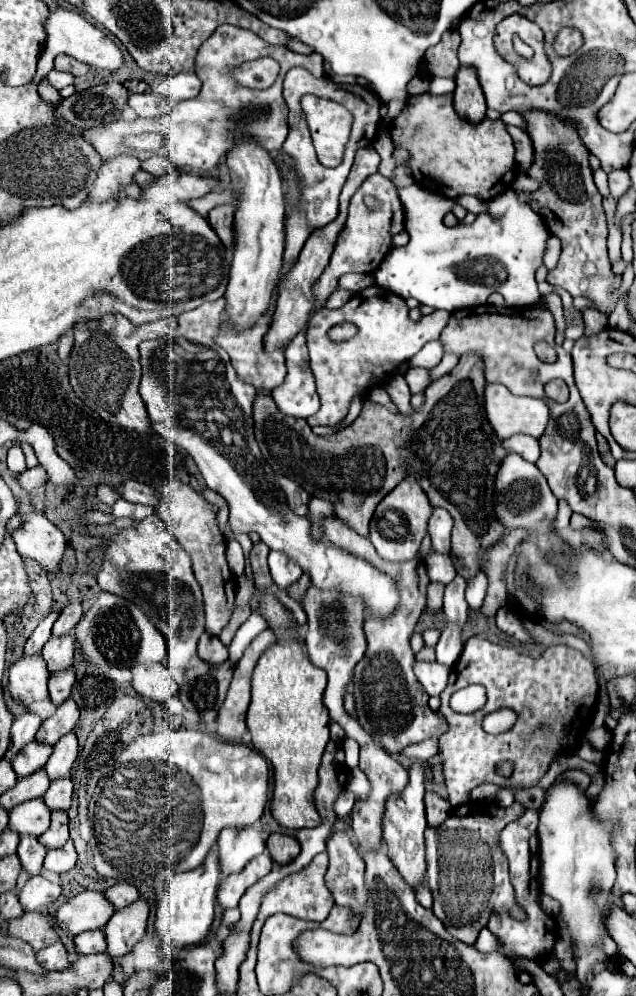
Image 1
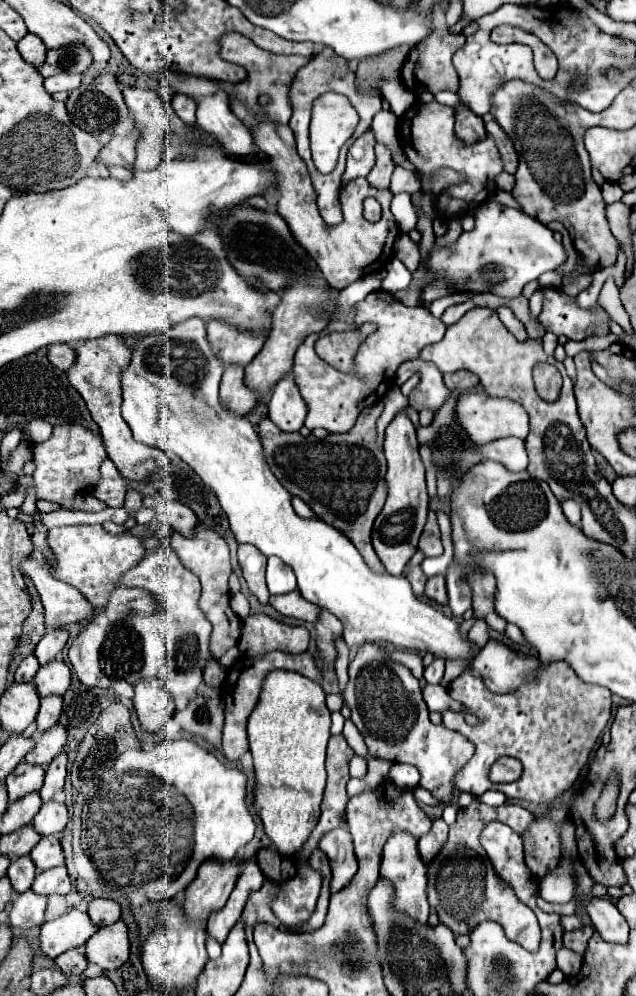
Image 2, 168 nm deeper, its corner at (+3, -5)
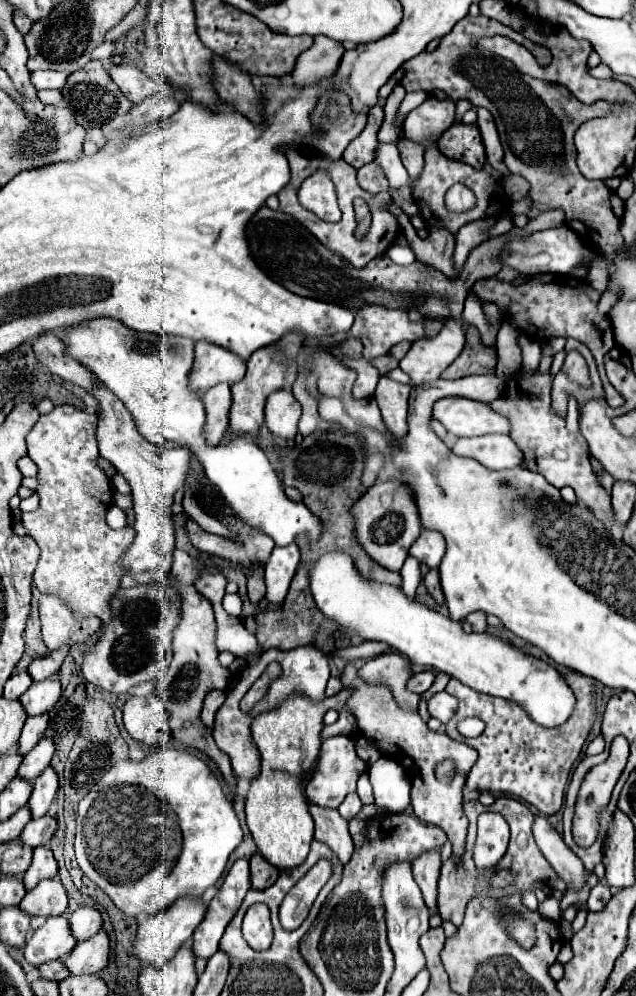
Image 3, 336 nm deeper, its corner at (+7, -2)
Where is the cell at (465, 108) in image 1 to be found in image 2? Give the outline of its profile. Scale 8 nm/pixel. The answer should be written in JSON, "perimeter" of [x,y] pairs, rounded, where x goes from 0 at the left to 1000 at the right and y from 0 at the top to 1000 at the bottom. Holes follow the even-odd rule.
{"perimeter":[[[722,102],[722,106],[715,108],[715,135],[728,139],[728,143],[753,143],[766,137],[759,118],[741,112],[741,108],[728,102]]]}

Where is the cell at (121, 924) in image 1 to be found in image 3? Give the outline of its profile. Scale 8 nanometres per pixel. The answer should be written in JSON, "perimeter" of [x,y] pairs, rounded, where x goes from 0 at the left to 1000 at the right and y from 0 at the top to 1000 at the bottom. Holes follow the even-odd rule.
{"perimeter":[[[156,935],[143,943],[121,947],[112,959],[99,965],[108,979],[143,979],[159,975],[171,967],[171,941]]]}

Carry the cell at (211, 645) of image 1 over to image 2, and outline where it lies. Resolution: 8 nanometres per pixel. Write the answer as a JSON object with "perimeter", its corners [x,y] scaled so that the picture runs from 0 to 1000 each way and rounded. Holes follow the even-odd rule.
{"perimeter":[[[329,663],[322,667],[322,673],[319,673],[319,683],[325,687],[335,687],[340,691],[346,691],[351,688],[351,683],[354,683],[354,673],[347,671],[347,667],[341,663]]]}

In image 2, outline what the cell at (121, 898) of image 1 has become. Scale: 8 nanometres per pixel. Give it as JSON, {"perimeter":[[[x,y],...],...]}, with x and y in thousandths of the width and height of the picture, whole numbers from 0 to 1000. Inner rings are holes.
{"perimeter":[[[149,902],[149,904],[143,904],[137,916],[140,916],[143,924],[153,930],[171,930],[171,928],[178,928],[178,926],[184,926],[190,922],[187,906],[175,904],[175,902]]]}

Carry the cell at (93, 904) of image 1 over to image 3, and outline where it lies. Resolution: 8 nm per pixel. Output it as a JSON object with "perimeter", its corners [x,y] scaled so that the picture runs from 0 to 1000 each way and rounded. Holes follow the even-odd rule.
{"perimeter":[[[80,921],[64,929],[39,947],[39,963],[46,969],[64,969],[74,965],[99,965],[118,951],[108,927],[102,921]]]}

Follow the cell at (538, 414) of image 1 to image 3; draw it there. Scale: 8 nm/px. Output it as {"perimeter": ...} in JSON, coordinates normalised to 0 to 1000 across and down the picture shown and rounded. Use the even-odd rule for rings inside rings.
{"perimeter":[[[697,399],[681,407],[681,421],[719,439],[753,439],[766,435],[800,435],[800,423],[772,413],[766,405],[731,399]]]}

